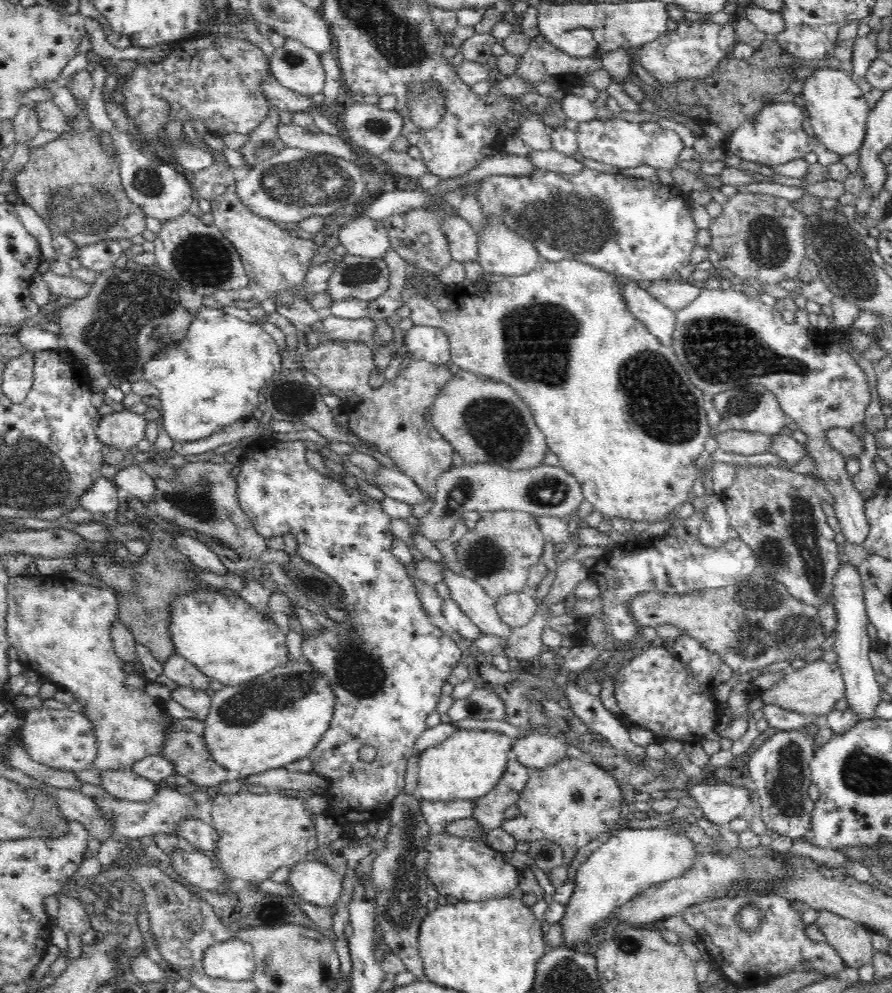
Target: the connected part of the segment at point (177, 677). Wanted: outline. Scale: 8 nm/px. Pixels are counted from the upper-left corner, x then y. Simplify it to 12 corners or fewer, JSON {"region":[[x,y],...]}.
{"region":[[174,653],[163,674],[178,686],[208,688],[210,680],[197,666]]}

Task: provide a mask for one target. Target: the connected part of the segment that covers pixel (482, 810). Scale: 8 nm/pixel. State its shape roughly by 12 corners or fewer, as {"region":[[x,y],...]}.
{"region":[[511,759],[502,781],[474,801],[472,817],[484,830],[506,822],[507,807],[518,804],[529,771]]}

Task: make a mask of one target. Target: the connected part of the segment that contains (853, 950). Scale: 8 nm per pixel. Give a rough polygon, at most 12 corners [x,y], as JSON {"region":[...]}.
{"region":[[817,911],[825,941],[846,967],[872,964],[873,931],[864,924]]}

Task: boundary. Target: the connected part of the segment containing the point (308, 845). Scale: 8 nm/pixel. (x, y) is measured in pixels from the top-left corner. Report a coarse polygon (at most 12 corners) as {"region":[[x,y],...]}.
{"region":[[218,794],[212,857],[250,893],[316,849],[300,796]]}

